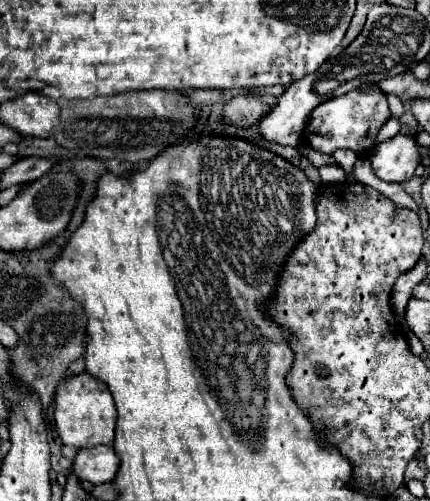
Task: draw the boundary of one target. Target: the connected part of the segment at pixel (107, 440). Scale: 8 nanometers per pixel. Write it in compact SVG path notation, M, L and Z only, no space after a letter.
M86 372L78 376L66 376L60 380L60 386L56 386L54 402L56 402L56 408L54 408L56 432L66 446L92 448L96 444L112 444L116 406L104 382L100 382L98 378L92 378Z

